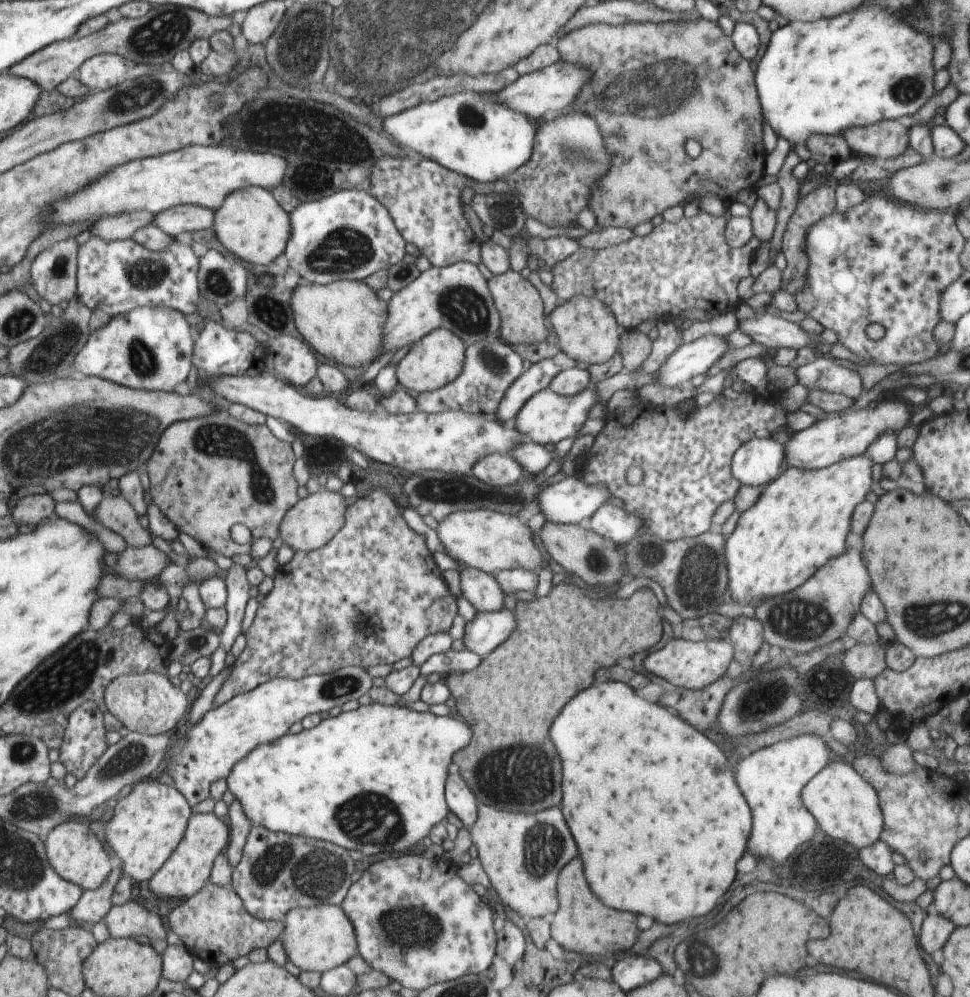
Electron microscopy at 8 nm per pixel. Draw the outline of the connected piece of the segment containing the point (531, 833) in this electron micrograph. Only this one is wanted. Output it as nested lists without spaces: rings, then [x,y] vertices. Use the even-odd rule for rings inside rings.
[[[479,803],[477,820],[469,829],[473,845],[478,850],[477,859],[490,878],[494,895],[504,906],[520,916],[547,918],[558,911],[556,880],[560,870],[578,856],[576,842],[558,808],[538,814],[504,812],[488,803]]]

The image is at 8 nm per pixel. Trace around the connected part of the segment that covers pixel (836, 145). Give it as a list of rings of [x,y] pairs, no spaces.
[[[812,134],[806,140],[805,146],[810,150],[811,158],[818,164],[832,168],[836,164],[842,164],[850,160],[851,154],[854,154],[844,136],[820,136]]]

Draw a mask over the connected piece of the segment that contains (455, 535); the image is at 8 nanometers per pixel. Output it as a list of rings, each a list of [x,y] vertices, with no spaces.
[[[488,508],[458,510],[450,512],[444,520],[438,522],[436,533],[450,557],[482,572],[496,574],[502,570],[524,568],[540,574],[543,568],[544,558],[536,548],[532,530],[522,524],[516,515],[503,514]]]

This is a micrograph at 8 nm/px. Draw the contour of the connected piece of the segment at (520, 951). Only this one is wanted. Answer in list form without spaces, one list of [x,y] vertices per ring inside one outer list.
[[[510,920],[503,921],[497,929],[496,955],[500,956],[504,962],[508,962],[510,966],[519,965],[523,961],[526,950],[526,938],[522,930]]]

